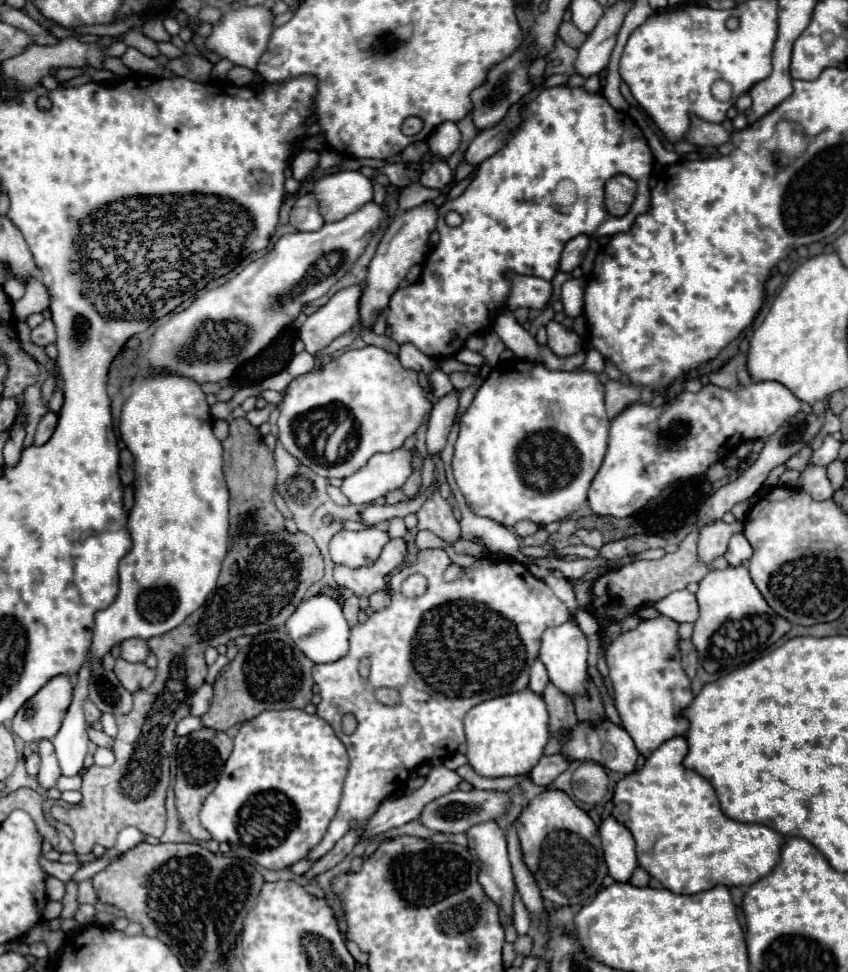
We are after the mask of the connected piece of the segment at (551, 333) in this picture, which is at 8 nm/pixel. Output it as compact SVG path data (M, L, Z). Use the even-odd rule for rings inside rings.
M549 322L547 324L547 336L549 342L547 346L559 356L559 358L567 358L577 354L583 348L583 338L571 330L567 330L563 324L559 322Z

